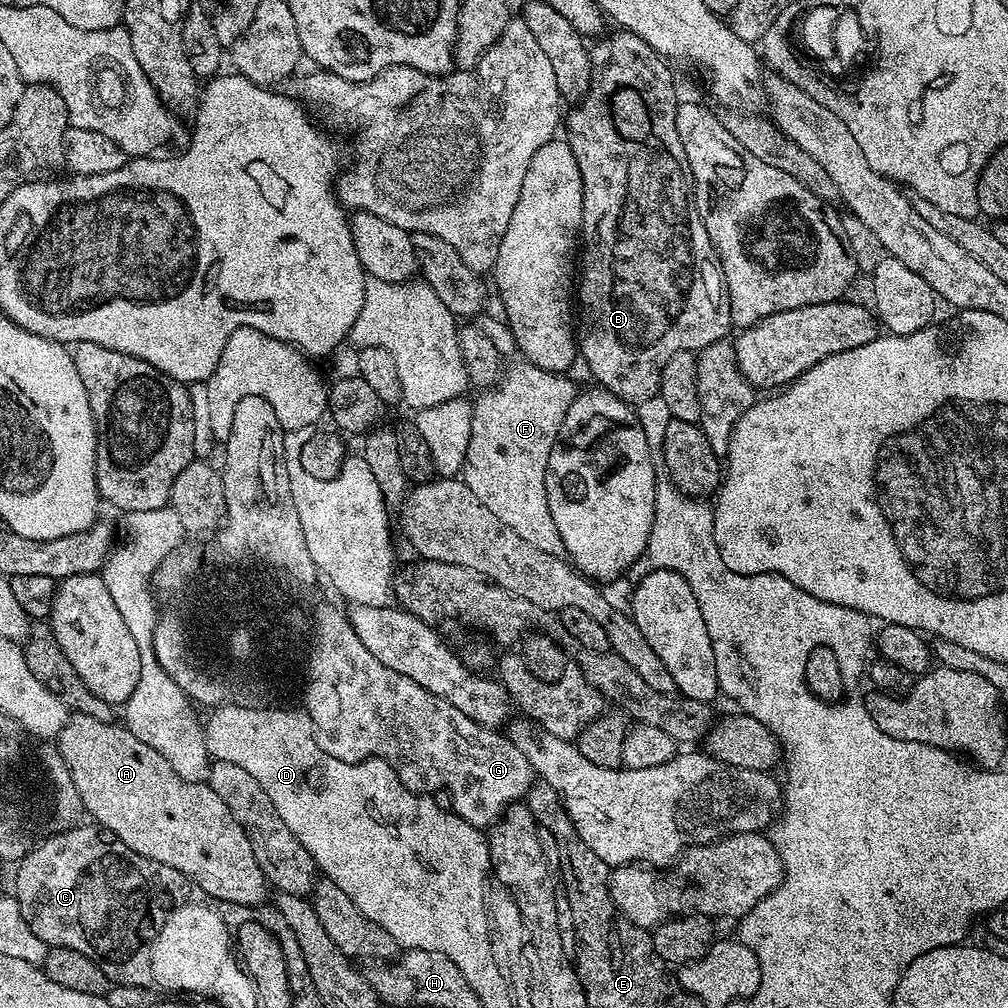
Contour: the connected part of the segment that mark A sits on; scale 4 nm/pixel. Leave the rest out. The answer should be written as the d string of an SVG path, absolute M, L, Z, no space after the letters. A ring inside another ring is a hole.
M81 712L75 713L67 722L66 726L61 730L58 743L58 754L63 758L70 770L70 776L76 787L76 793L80 799L80 807L86 813L89 812L91 819L97 825L109 828L113 834L119 838L123 844L128 846L130 850L134 850L143 856L154 858L154 862L166 862L166 866L174 866L174 870L182 870L182 874L186 874L186 878L190 878L195 884L204 891L205 896L216 902L240 903L249 910L258 904L263 904L269 899L269 885L264 878L264 872L258 866L258 858L254 858L254 850L250 838L246 834L246 830L234 818L234 814L230 814L230 806L226 806L226 802L222 802L222 798L218 798L218 794L214 794L214 790L207 782L199 784L198 782L190 782L186 778L182 778L178 774L174 774L174 770L170 766L170 762L166 762L166 758L162 758L162 754L158 754L158 750L154 750L146 742L138 742L138 738L134 738L134 734L130 734L130 730L120 722L107 724L106 722L98 722L98 718L90 718Z

